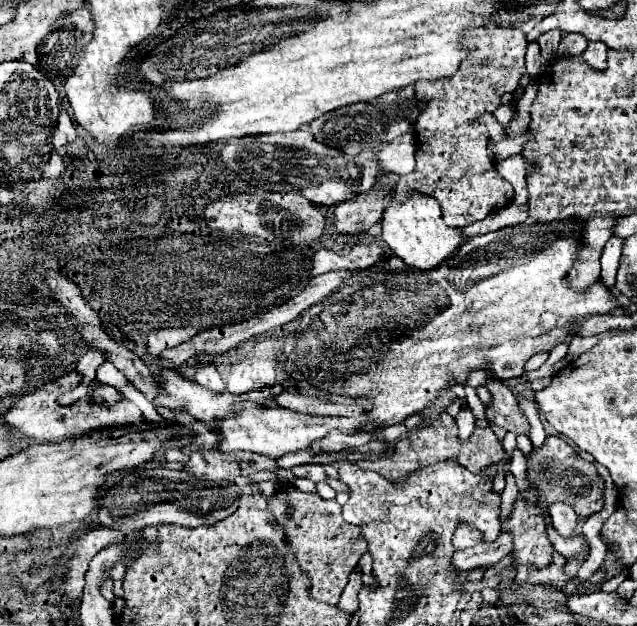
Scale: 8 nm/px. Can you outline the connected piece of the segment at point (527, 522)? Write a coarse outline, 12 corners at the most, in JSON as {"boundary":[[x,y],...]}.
{"boundary":[[558,436],[526,454],[518,494],[502,532],[512,568],[542,570],[556,552],[550,506],[602,510],[604,480]]}

